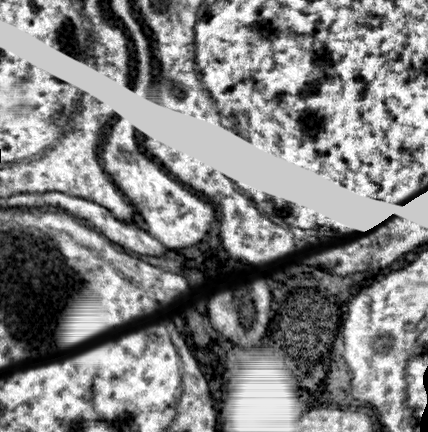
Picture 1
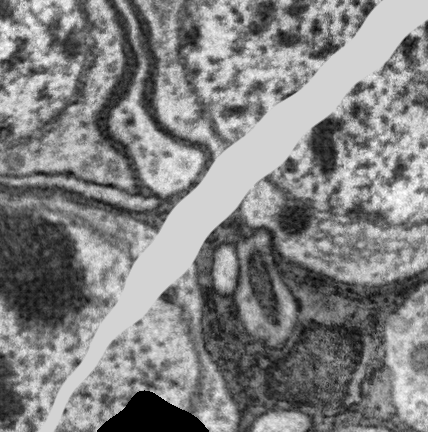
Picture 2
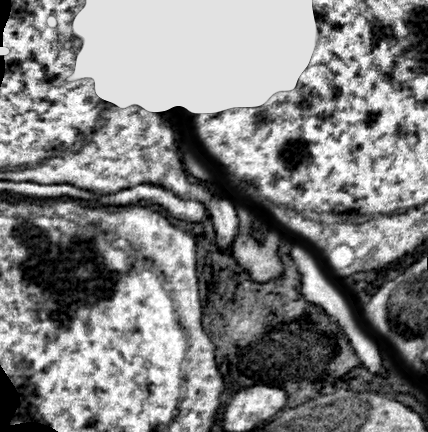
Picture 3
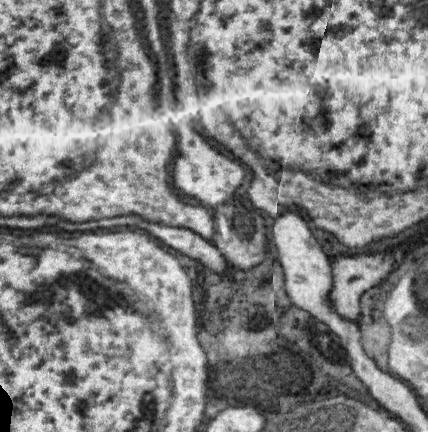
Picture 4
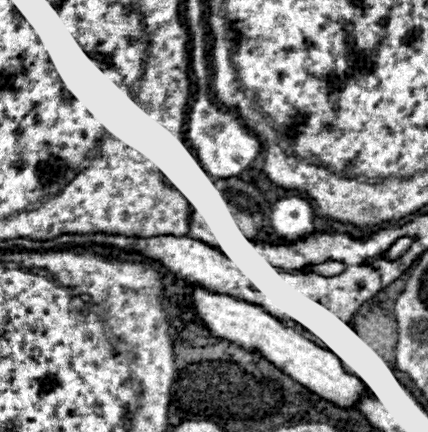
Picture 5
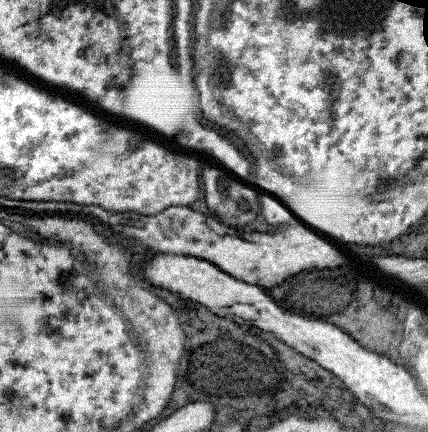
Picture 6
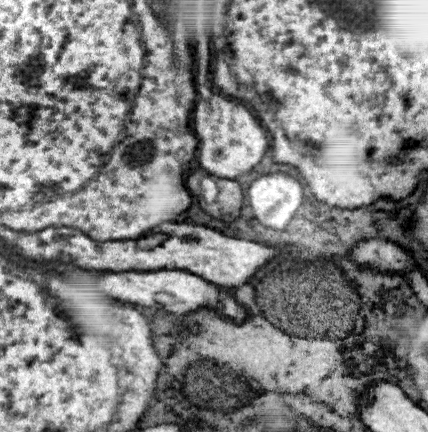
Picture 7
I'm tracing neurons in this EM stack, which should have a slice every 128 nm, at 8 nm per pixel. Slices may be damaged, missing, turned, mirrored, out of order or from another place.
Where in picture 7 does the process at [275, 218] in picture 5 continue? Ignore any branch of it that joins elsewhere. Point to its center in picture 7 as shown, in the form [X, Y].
[275, 200]

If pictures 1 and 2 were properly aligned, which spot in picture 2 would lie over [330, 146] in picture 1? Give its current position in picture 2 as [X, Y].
[334, 161]

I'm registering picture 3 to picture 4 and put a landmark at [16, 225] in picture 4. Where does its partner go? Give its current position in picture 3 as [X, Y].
[23, 206]

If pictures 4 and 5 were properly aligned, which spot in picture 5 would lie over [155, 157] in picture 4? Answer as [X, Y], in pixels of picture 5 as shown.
[136, 161]

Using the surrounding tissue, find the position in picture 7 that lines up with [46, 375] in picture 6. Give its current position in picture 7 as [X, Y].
[42, 384]

